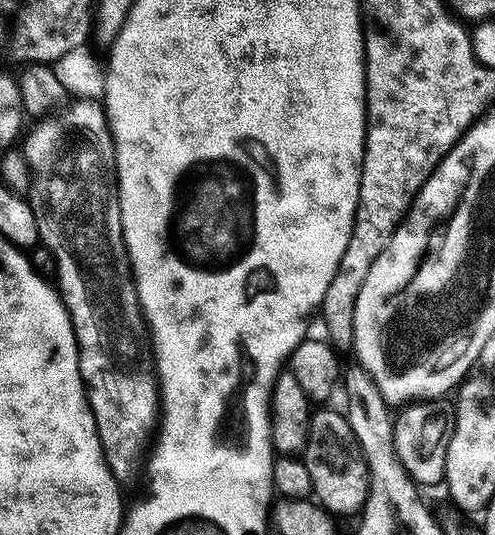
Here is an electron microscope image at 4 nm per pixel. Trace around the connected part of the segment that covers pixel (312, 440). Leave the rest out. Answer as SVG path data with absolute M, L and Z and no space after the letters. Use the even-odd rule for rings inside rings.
M332 409L315 410L311 414L308 441L302 458L311 474L313 496L329 513L357 516L369 495L370 469L357 437L353 435L347 416Z

